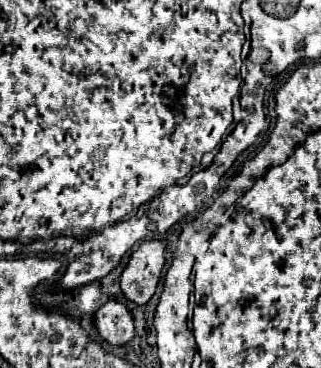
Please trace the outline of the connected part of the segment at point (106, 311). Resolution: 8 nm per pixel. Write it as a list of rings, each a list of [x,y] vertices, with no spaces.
[[[116,300],[106,302],[94,314],[94,326],[102,340],[112,346],[122,346],[134,338],[134,322],[128,308]]]

